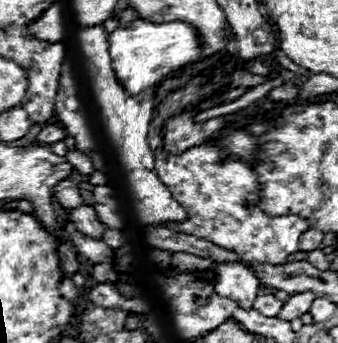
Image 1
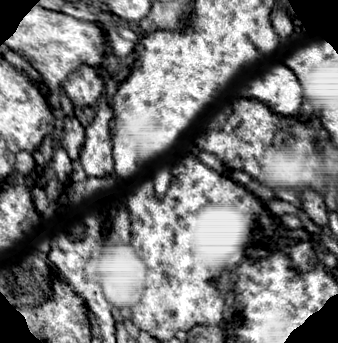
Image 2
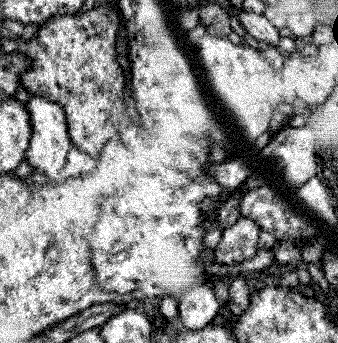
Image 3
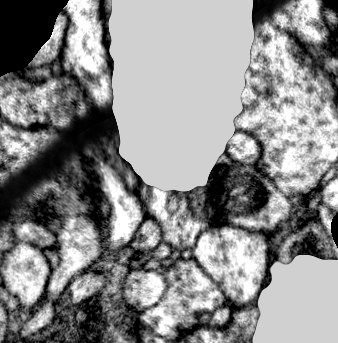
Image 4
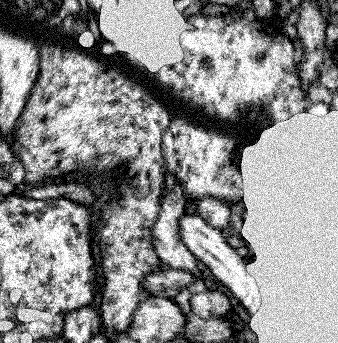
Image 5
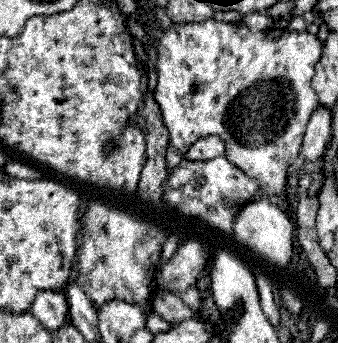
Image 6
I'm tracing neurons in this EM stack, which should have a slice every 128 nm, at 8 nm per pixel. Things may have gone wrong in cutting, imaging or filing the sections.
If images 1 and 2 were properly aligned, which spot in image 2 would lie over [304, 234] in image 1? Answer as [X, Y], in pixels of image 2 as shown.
[203, 319]

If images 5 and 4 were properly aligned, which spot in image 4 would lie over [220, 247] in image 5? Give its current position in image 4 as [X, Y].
[129, 253]

